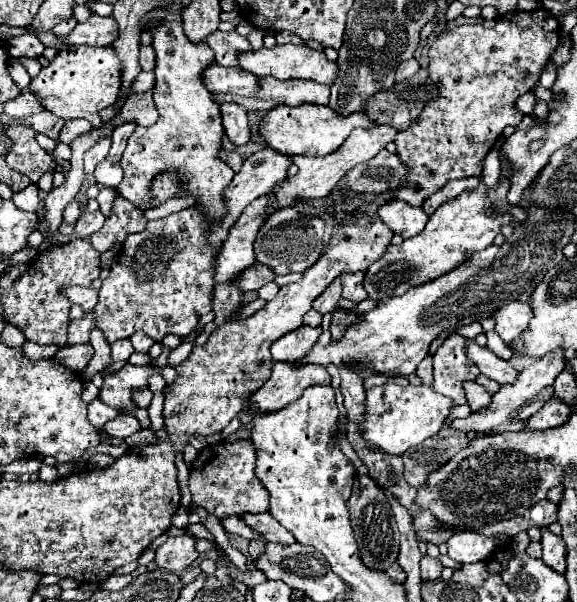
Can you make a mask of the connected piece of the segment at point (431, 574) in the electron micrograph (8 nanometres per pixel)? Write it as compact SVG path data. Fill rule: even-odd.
M424 556L424 558L420 560L420 570L422 570L422 578L424 578L424 580L436 580L436 578L440 578L442 568L444 568L444 566L442 566L440 560L436 560L436 558Z

